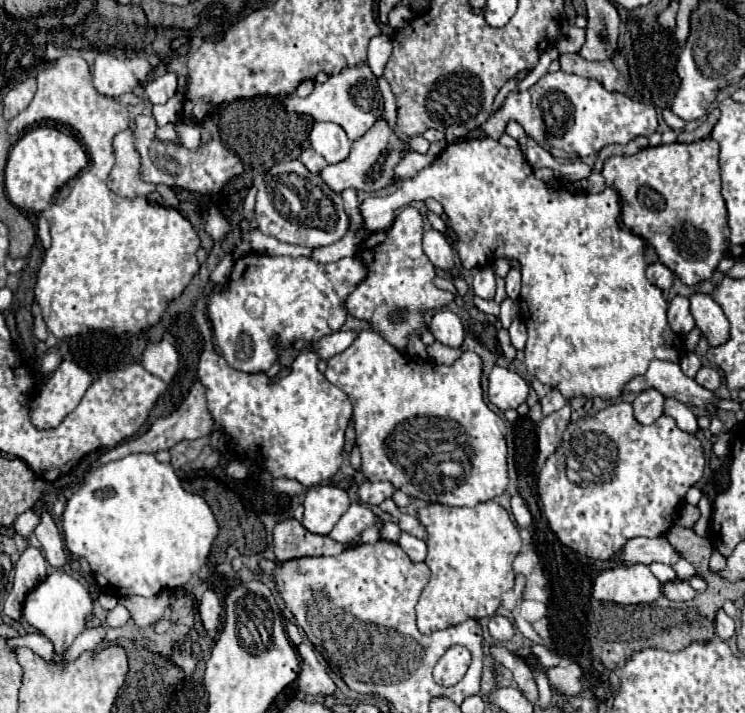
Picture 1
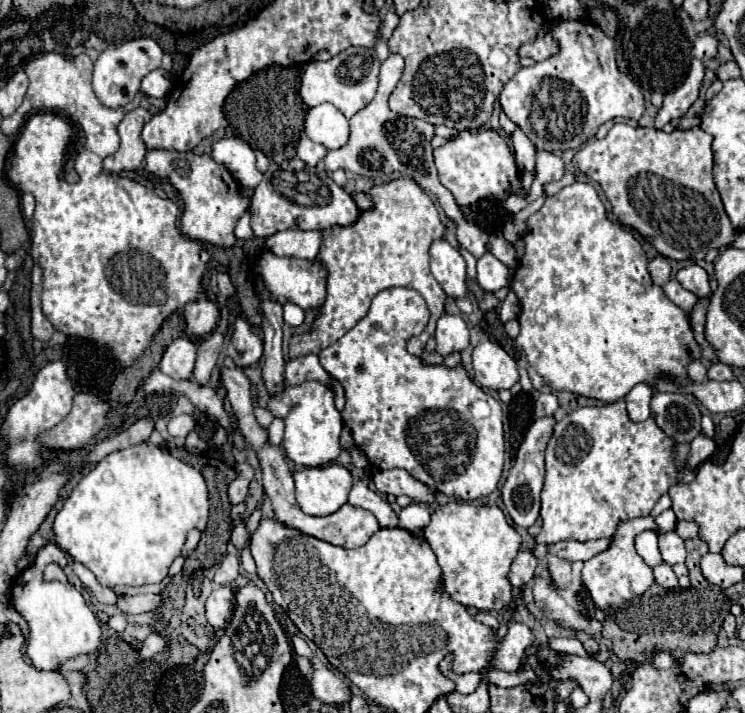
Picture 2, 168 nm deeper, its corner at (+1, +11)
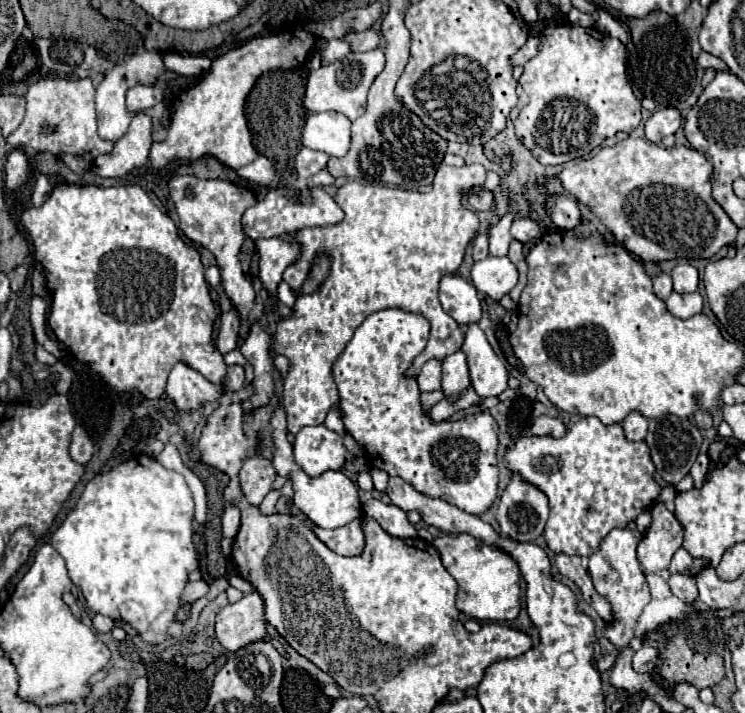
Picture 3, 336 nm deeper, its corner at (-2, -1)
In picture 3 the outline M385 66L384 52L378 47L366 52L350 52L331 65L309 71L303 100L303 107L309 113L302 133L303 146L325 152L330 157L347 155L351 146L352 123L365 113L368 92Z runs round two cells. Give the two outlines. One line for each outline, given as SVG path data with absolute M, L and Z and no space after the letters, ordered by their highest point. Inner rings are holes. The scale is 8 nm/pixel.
M378 47L366 52L350 52L350 54L331 65L321 66L317 70L309 71L303 107L309 114L327 111L339 112L347 116L349 121L353 123L365 113L368 92L375 78L383 72L385 66L384 52Z
M339 112L310 113L303 128L302 144L330 157L343 157L351 146L351 127L352 122Z

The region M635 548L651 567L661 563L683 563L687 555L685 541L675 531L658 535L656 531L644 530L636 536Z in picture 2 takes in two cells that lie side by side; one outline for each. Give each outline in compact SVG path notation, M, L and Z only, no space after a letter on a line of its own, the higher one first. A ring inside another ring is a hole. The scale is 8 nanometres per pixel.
M644 530L640 532L635 538L635 548L648 566L654 567L663 563L656 531Z
M675 531L659 534L658 540L663 563L673 565L685 562L687 555L685 541Z

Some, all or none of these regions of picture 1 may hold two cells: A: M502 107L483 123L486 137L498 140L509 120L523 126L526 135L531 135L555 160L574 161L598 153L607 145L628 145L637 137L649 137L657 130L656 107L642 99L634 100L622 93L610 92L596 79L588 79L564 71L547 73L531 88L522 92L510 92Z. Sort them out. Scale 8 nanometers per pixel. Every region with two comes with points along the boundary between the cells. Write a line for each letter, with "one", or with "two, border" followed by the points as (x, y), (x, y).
A: one

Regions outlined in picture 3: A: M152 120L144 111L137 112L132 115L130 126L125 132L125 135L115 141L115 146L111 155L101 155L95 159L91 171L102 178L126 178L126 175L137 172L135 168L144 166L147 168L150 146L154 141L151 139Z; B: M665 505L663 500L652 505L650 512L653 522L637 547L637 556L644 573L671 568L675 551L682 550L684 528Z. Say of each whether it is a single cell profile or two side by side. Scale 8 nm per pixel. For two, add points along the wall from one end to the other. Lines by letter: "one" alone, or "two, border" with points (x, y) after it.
A: one
B: one

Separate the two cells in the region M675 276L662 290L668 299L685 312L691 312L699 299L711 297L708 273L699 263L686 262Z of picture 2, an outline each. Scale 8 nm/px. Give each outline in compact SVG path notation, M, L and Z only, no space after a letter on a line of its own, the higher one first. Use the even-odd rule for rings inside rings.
M686 262L675 276L674 279L680 282L682 288L694 292L697 298L711 297L712 290L709 286L708 273L699 263Z
M670 279L669 282L662 287L662 290L668 299L685 312L691 312L693 306L695 306L699 300L694 292L689 292L685 288L682 288L680 282L676 279Z

